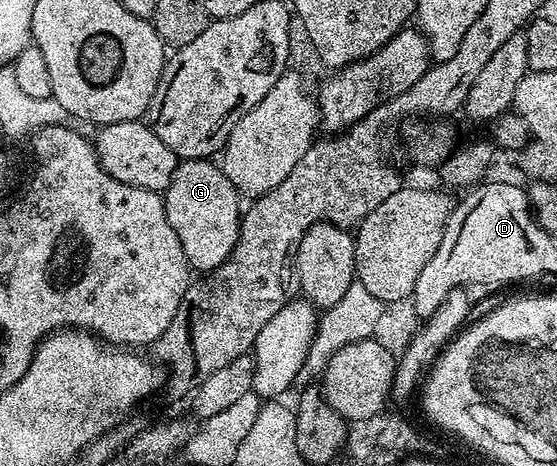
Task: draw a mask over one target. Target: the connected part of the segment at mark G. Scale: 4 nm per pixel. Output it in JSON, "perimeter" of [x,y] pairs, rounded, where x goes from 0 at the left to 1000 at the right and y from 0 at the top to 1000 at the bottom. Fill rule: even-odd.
{"perimeter":[[[379,339],[318,348],[312,380],[305,380],[305,397],[291,412],[298,474],[305,474],[320,517],[327,517],[339,575],[359,582],[352,586],[372,586],[406,562],[431,498],[434,421],[406,380],[400,356],[386,358],[381,348]]]}

